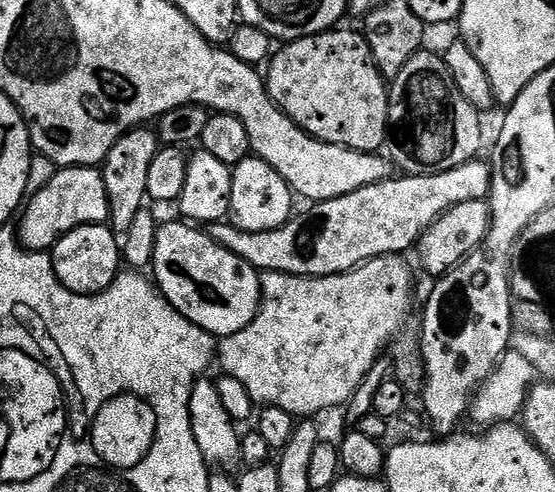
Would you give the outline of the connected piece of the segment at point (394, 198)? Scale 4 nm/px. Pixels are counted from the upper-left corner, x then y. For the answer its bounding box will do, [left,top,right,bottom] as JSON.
[207,159,493,277]

